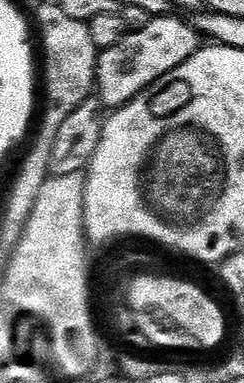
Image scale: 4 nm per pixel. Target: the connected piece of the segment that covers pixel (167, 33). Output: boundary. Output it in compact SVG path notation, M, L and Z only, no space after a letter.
M155 16L145 28L130 31L121 44L102 51L95 73L95 90L104 107L118 108L129 104L143 90L161 80L173 68L185 64L201 48L201 35L190 21L183 22L176 16Z

